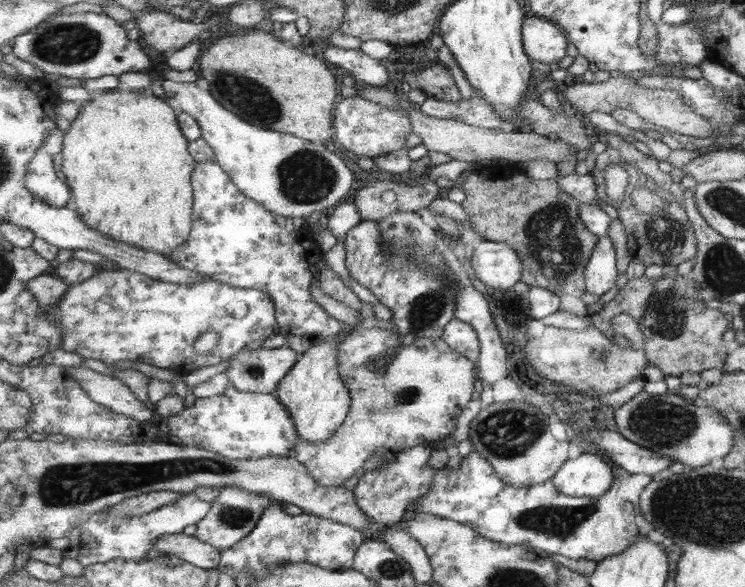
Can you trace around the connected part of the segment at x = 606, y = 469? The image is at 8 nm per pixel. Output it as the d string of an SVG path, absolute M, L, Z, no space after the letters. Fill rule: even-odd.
M583 452L579 457L569 459L552 480L563 494L599 498L613 486L615 473L605 458Z

